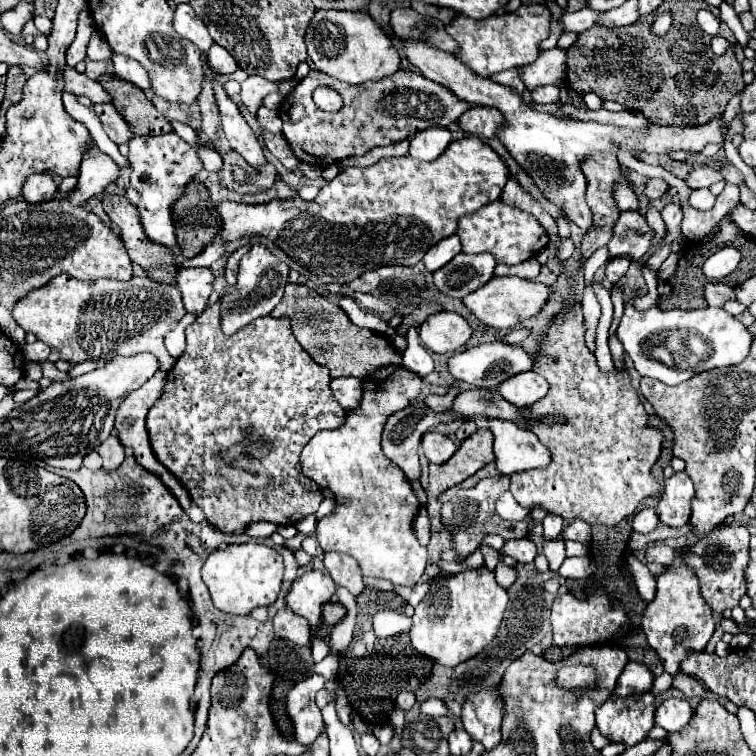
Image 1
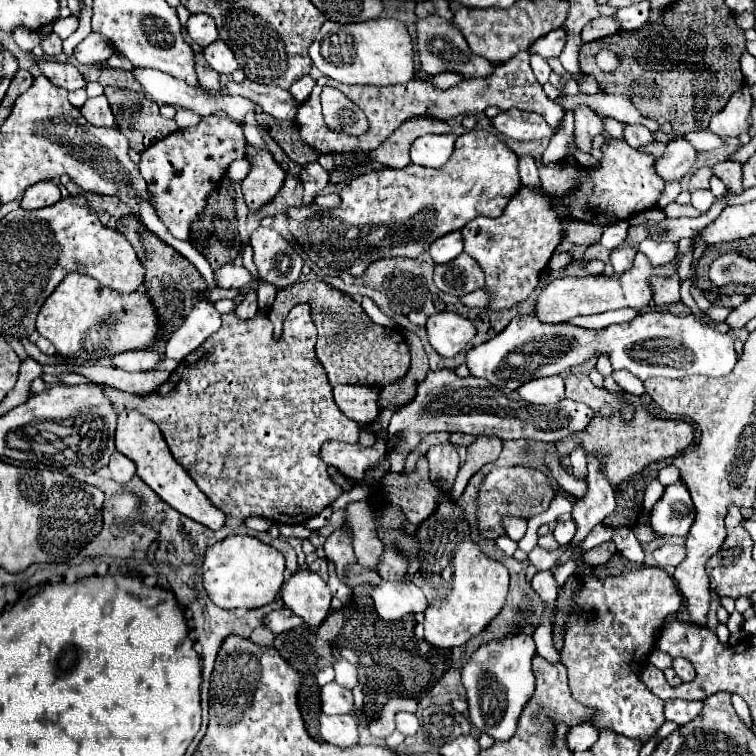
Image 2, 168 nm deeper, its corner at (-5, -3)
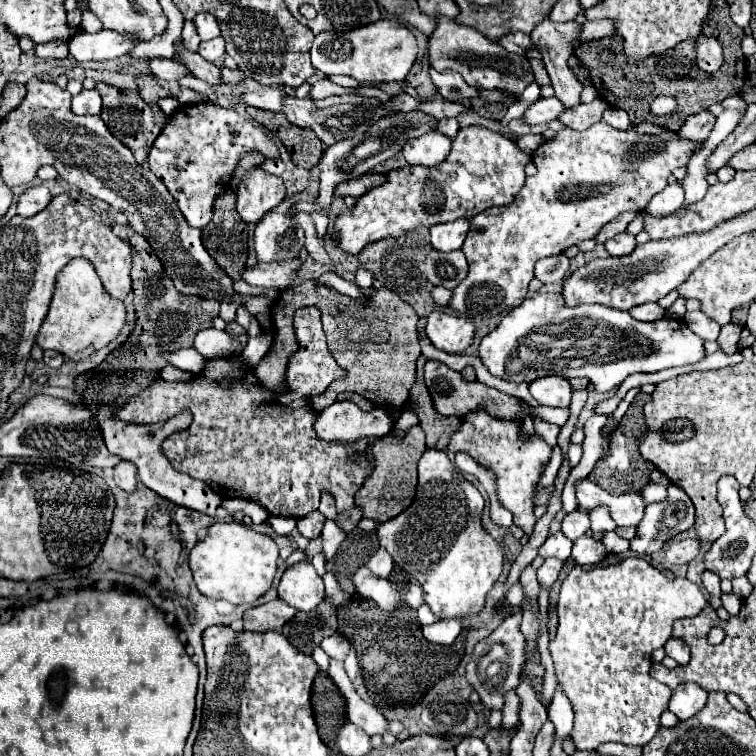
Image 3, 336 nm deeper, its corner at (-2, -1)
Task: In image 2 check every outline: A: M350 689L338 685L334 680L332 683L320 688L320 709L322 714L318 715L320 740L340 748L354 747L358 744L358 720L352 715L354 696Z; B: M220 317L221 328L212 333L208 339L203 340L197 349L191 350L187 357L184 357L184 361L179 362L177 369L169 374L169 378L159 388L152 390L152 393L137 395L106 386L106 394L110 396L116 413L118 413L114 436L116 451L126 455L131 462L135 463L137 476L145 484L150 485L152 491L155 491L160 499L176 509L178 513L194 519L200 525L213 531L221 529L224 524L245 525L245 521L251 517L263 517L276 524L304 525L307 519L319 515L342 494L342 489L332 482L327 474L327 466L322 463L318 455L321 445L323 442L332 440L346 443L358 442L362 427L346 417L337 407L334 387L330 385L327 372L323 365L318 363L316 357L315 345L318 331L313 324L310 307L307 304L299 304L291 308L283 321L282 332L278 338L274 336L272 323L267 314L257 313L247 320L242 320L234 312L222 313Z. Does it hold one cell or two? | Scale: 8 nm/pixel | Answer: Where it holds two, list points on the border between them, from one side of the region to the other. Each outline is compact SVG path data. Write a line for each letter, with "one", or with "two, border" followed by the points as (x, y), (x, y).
A: two, border (322, 714), (337, 715), (351, 715)
B: two, border (118, 413), (125, 408), (135, 408), (158, 427), (171, 456), (223, 514), (224, 523)

